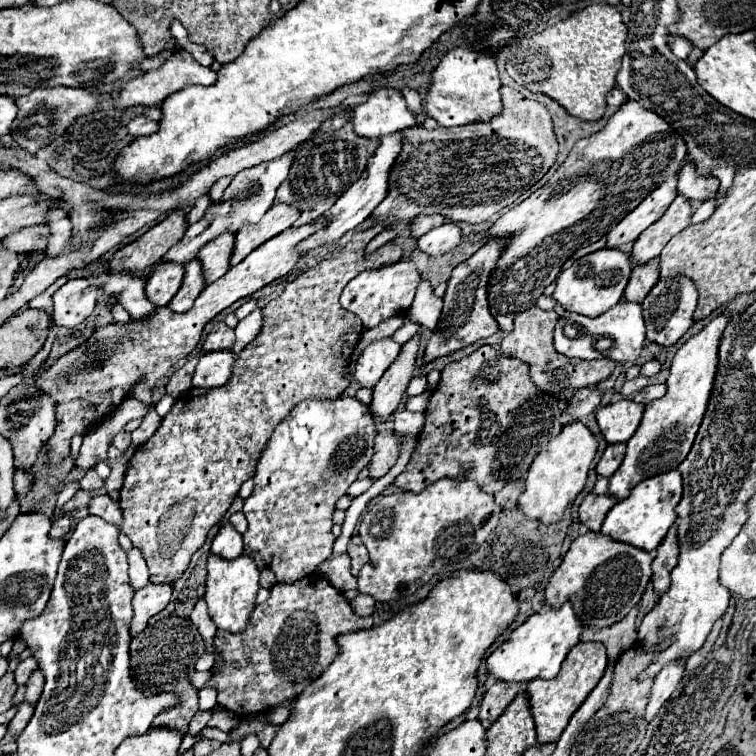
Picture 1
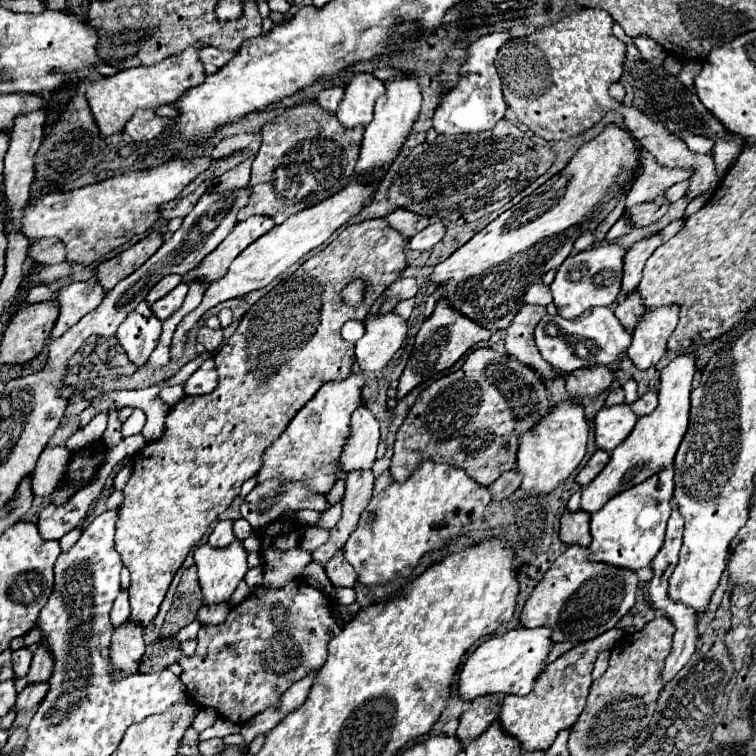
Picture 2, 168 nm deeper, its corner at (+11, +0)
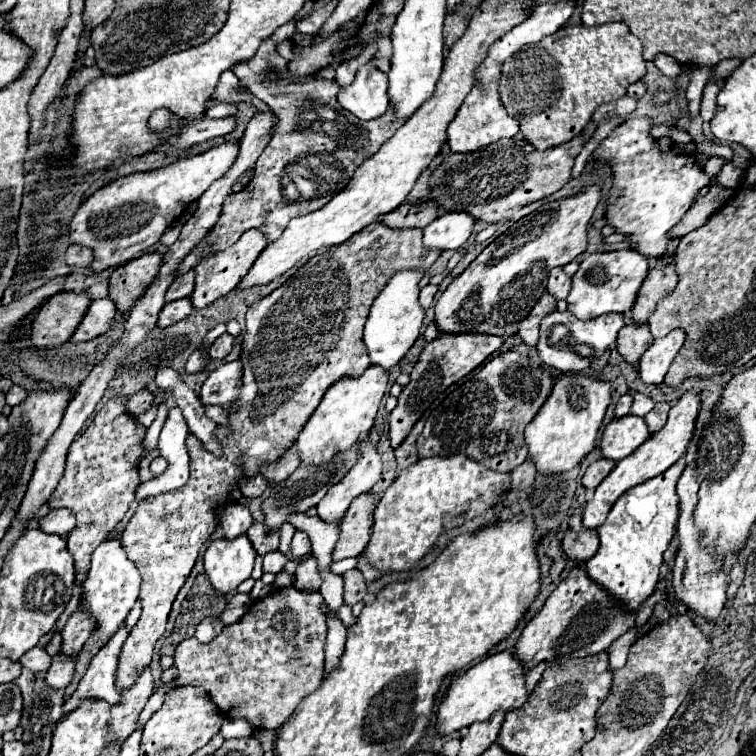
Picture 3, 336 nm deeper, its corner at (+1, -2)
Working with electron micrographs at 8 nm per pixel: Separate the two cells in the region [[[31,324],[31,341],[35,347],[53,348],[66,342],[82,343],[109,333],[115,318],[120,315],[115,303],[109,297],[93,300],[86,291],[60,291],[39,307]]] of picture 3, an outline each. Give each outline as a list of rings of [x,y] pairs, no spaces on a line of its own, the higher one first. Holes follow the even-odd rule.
[[[60,291],[39,307],[31,324],[31,341],[35,347],[53,348],[72,339],[93,299],[86,291]]]
[[[109,297],[93,300],[69,342],[94,341],[95,338],[109,333],[118,315],[120,314],[115,303]]]

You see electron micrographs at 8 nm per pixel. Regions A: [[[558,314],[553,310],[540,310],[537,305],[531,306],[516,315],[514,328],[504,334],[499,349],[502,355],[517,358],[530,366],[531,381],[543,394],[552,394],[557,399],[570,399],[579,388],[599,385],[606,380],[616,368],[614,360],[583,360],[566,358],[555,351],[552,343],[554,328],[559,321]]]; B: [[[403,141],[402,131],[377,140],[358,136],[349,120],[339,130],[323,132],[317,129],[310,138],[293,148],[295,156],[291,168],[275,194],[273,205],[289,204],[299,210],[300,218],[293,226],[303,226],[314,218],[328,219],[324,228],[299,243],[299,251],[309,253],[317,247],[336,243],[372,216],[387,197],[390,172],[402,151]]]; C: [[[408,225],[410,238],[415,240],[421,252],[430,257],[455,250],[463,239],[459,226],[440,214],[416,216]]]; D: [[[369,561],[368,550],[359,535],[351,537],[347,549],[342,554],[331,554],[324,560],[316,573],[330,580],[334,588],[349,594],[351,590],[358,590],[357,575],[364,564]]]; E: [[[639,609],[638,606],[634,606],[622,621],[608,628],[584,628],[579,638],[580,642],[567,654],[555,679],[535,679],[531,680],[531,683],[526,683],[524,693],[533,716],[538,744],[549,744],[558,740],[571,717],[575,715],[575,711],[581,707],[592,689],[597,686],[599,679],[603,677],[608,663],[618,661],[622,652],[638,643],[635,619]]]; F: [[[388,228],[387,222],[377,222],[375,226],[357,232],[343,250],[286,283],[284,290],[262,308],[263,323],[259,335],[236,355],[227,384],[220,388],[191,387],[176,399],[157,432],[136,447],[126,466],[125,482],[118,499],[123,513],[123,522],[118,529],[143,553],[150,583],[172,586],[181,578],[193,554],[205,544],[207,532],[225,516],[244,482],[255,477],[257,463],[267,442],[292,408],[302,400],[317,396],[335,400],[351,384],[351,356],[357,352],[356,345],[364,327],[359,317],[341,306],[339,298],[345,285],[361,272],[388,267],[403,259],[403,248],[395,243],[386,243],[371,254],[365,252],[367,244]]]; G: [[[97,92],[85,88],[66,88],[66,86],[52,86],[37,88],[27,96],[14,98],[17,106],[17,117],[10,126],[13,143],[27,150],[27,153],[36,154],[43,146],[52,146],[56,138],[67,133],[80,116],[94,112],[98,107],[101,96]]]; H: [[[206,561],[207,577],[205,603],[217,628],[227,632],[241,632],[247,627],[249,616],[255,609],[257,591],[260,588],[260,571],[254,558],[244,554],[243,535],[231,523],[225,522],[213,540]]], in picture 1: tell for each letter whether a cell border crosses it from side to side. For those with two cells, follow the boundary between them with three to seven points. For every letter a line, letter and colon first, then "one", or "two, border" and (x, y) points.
A: one
B: two, border (380, 139), (378, 146), (366, 161), (366, 166), (358, 178), (322, 216)
C: two, border (447, 220), (436, 227), (432, 227), (415, 240)
D: two, border (346, 551), (350, 562), (349, 571), (355, 577)
E: two, border (580, 641), (599, 641), (605, 647), (609, 661)
F: one
G: one
H: two, border (210, 553), (216, 553), (227, 559), (243, 553)

